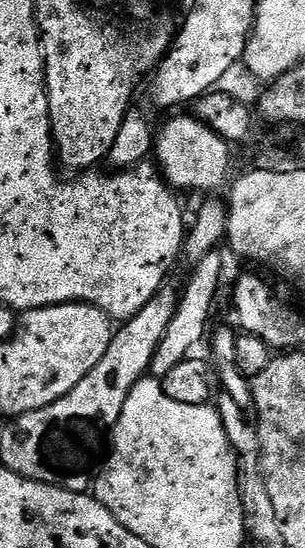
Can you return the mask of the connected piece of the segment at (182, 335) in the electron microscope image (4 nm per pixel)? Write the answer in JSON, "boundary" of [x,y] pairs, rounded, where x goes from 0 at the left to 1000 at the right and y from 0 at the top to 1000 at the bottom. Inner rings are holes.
{"boundary":[[[715,456],[675,464],[672,469],[643,478],[643,487],[626,513],[610,527],[597,529],[584,571],[570,575],[567,586],[557,588],[554,600],[534,617],[528,631],[518,633],[505,657],[495,662],[492,682],[518,692],[531,692],[574,670],[600,661],[636,641],[630,641],[662,620],[675,620],[685,602],[679,593],[692,575],[692,564],[725,516],[738,480],[728,469],[731,462]]]}

